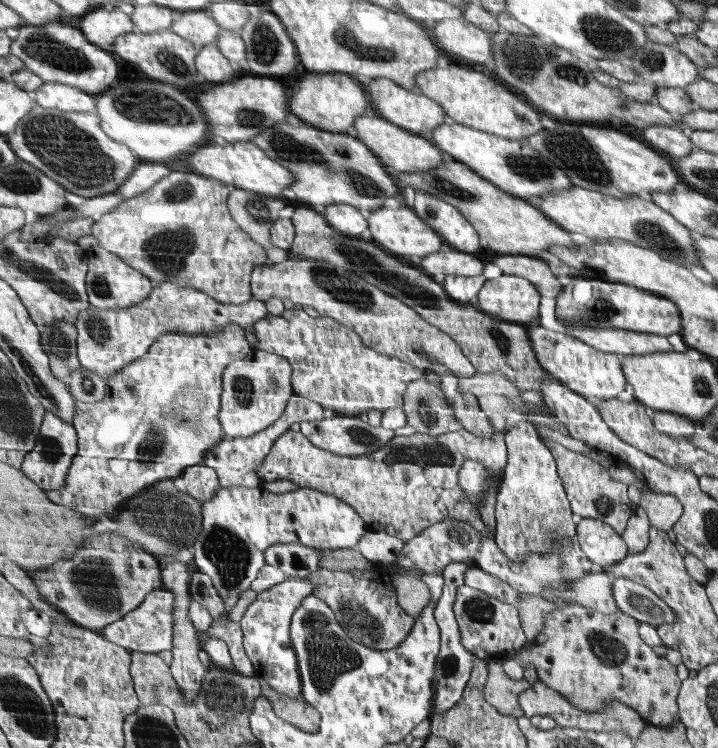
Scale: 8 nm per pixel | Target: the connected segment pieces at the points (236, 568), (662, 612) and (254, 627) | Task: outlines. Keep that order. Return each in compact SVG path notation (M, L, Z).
M232 486L219 488L218 492L202 504L203 531L195 542L194 564L200 572L207 574L215 584L217 592L225 602L225 611L221 620L232 620L231 610L241 600L241 594L252 588L253 581L260 577L261 570L268 565L265 550L277 543L301 543L324 551L337 548L357 548L359 540L372 529L355 511L354 507L342 502L335 496L318 492L314 489L300 488L296 492L274 494L266 489L248 488L248 486Z
M615 579L613 594L619 610L653 626L677 623L677 613L650 587L631 579Z
M287 579L281 584L276 584L273 588L258 593L241 622L244 645L251 662L255 665L256 675L269 683L271 689L293 698L303 696L303 680L290 628L296 609L303 604L303 600L313 595L315 588L317 583L313 579Z

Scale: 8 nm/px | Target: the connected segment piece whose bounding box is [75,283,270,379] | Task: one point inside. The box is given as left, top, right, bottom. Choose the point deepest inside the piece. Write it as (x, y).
(107, 339)

